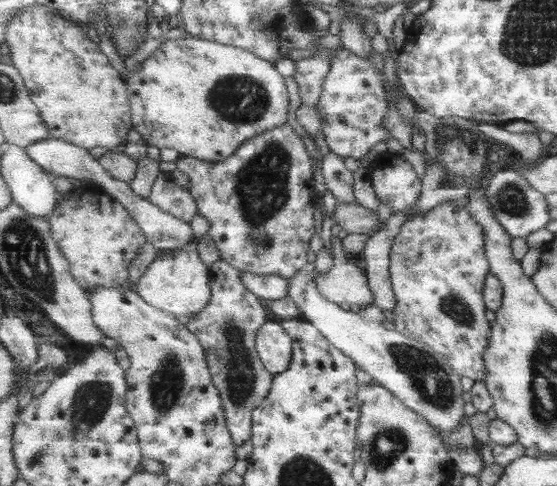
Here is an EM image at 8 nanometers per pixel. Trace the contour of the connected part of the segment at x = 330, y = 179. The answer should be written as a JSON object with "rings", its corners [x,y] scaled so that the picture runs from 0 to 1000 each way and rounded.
{"rings":[[[589,315],[578,329],[582,374],[605,414],[639,418],[634,399],[634,354],[619,342],[619,329],[601,315]]]}

